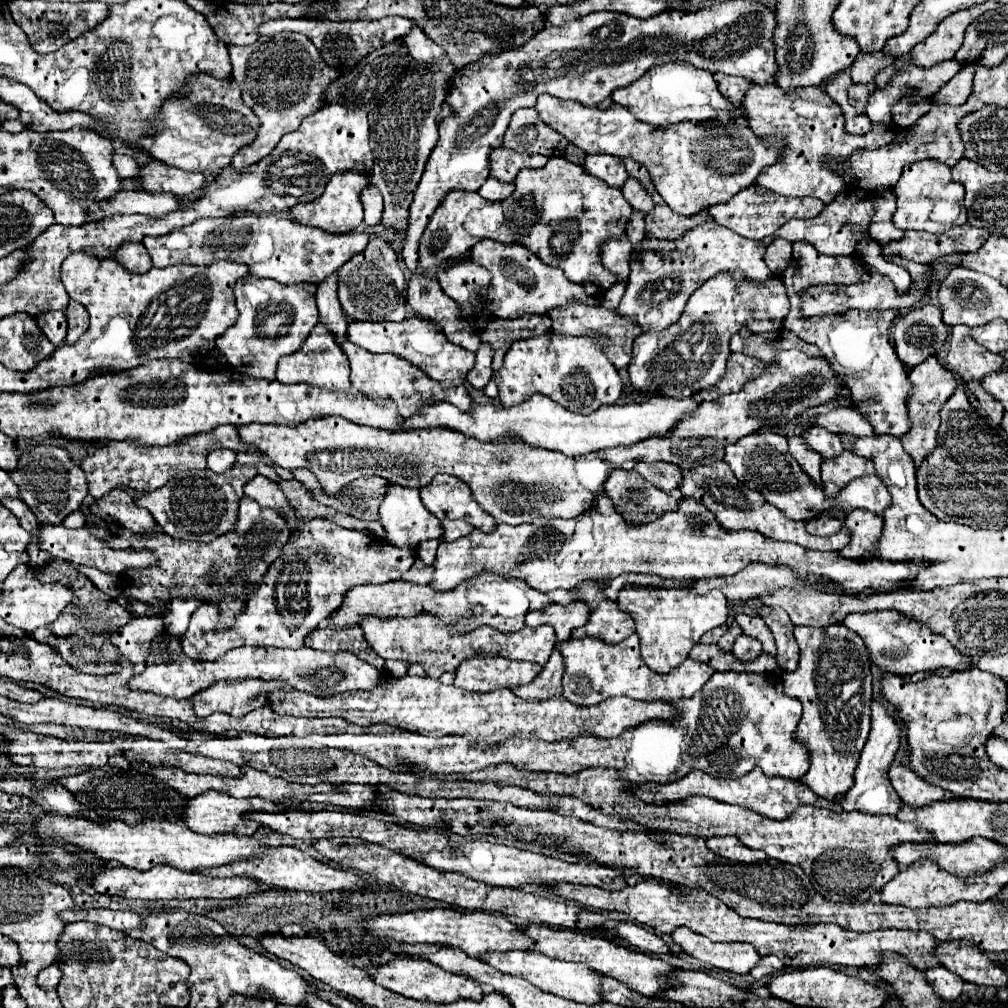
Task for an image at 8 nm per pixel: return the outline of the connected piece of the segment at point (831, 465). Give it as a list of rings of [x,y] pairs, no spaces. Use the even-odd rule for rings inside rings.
[[[844,449],[838,457],[822,459],[820,471],[826,495],[836,495],[848,481],[874,473],[874,465],[870,463],[870,459],[858,457],[854,451]]]

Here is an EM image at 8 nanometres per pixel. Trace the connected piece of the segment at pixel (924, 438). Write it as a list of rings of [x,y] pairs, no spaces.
[[[928,357],[924,363],[916,365],[912,371],[910,371],[910,383],[912,383],[912,393],[906,401],[906,407],[908,407],[908,417],[910,417],[910,431],[904,433],[902,437],[898,437],[906,449],[906,453],[914,459],[914,465],[916,469],[924,463],[924,459],[930,455],[930,451],[936,449],[938,445],[938,427],[940,427],[940,409],[944,407],[946,399],[954,393],[956,389],[956,379],[954,375],[944,369],[936,357]]]

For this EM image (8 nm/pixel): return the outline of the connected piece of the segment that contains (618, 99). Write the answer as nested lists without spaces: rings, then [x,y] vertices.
[[[664,63],[652,67],[644,77],[640,77],[632,85],[616,89],[612,93],[612,101],[630,109],[634,117],[640,117],[644,123],[650,123],[652,127],[664,127],[680,121],[698,123],[702,119],[716,117],[722,109],[732,111],[732,103],[728,103],[720,95],[714,75],[704,69],[696,69],[688,63]]]

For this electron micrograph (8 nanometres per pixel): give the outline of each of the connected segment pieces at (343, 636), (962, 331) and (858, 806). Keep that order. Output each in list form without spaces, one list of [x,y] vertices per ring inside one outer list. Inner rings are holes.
[[[324,627],[312,631],[306,639],[306,647],[312,649],[322,649],[322,651],[352,651],[354,655],[360,655],[366,663],[378,667],[380,671],[384,669],[384,659],[378,657],[370,645],[364,639],[364,633],[360,627]]]
[[[956,325],[952,327],[950,351],[948,351],[948,369],[956,373],[964,383],[978,383],[984,375],[1000,371],[1004,367],[1004,357],[992,353],[986,347],[980,347],[970,335],[972,327]]]
[[[872,701],[872,729],[870,729],[868,743],[864,745],[864,751],[860,755],[858,767],[856,767],[854,787],[846,793],[846,797],[842,801],[842,808],[845,812],[860,811],[896,816],[903,803],[888,781],[888,769],[898,751],[898,743],[900,743],[898,721],[884,709],[884,705],[880,705],[878,701]]]

